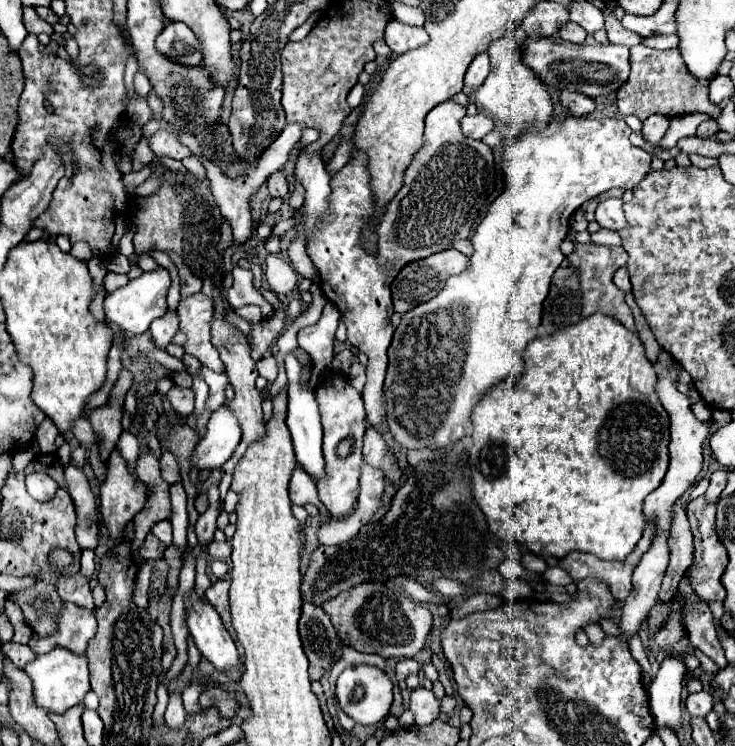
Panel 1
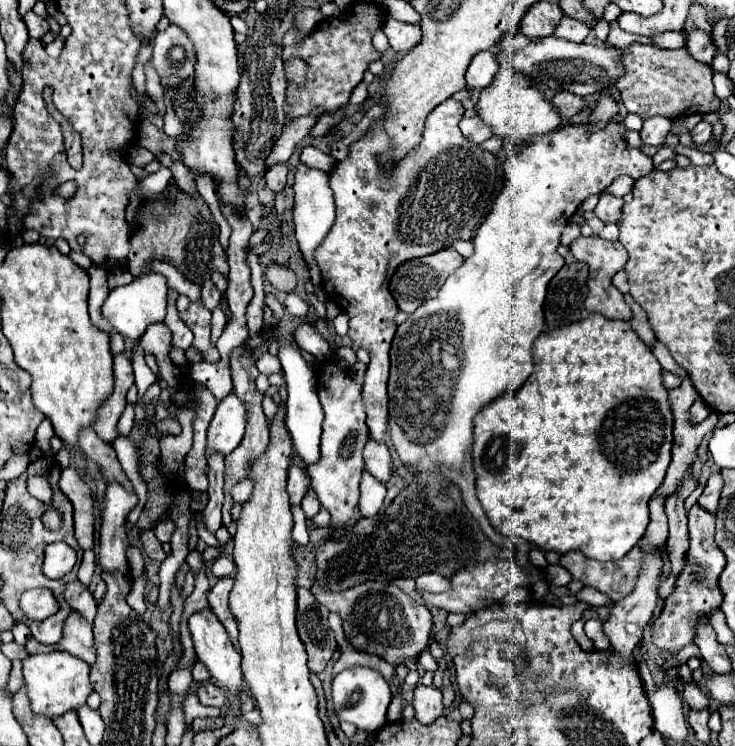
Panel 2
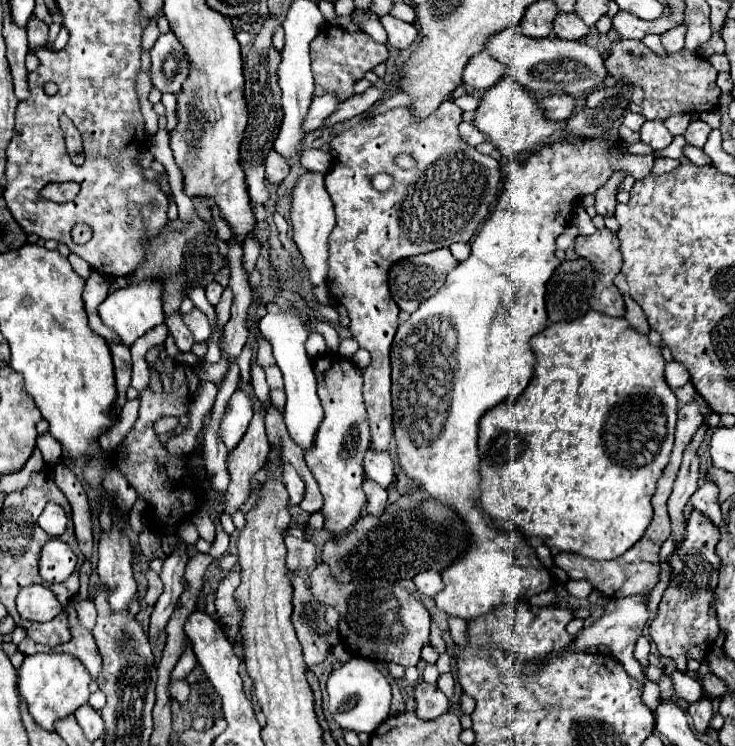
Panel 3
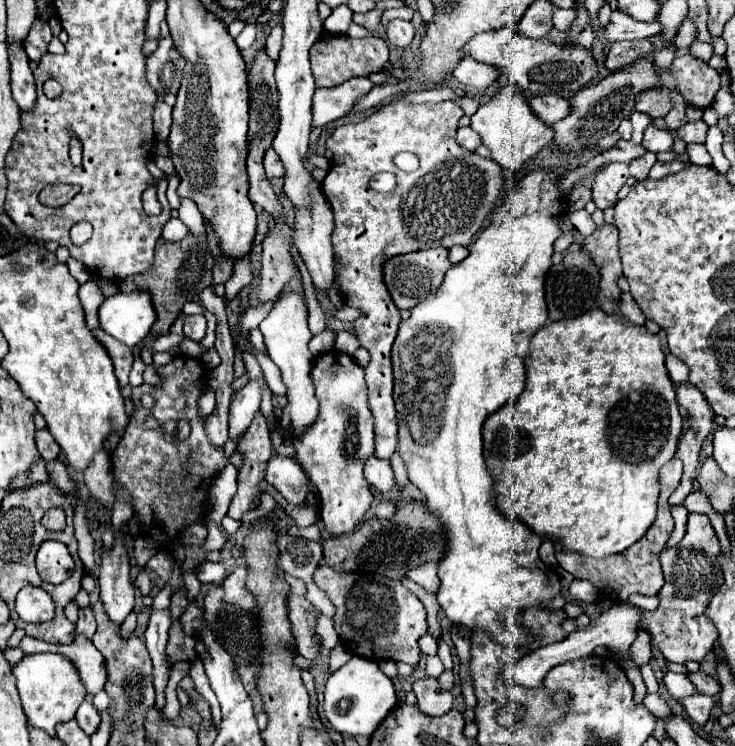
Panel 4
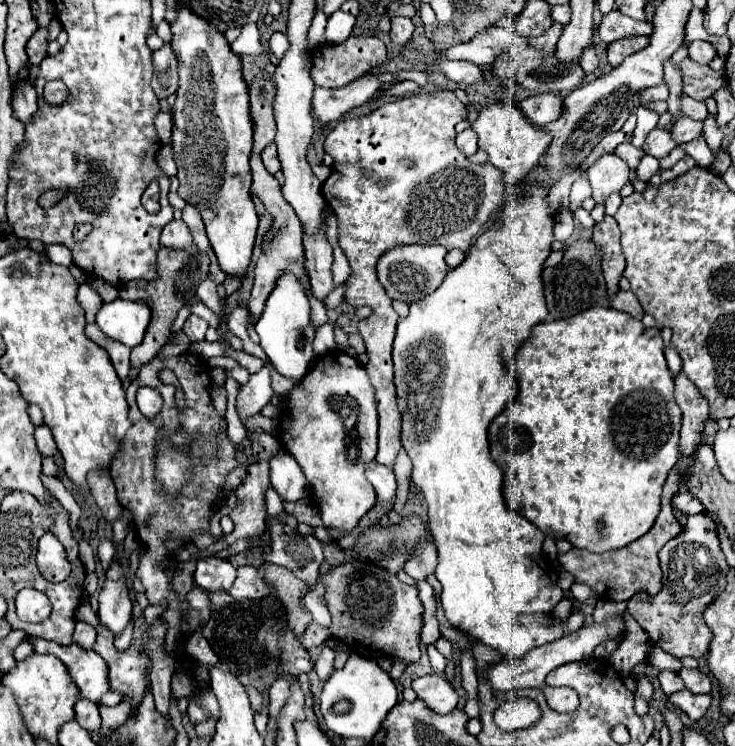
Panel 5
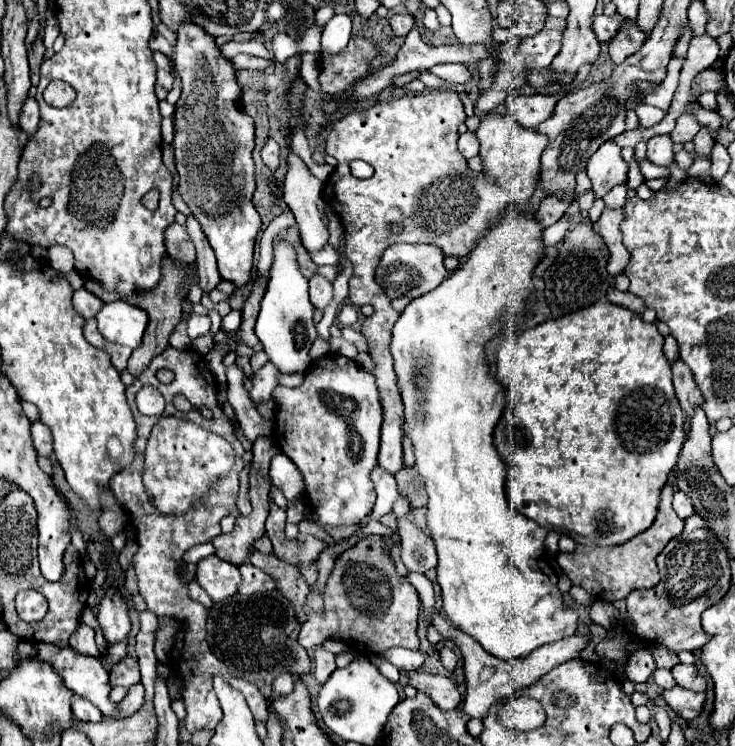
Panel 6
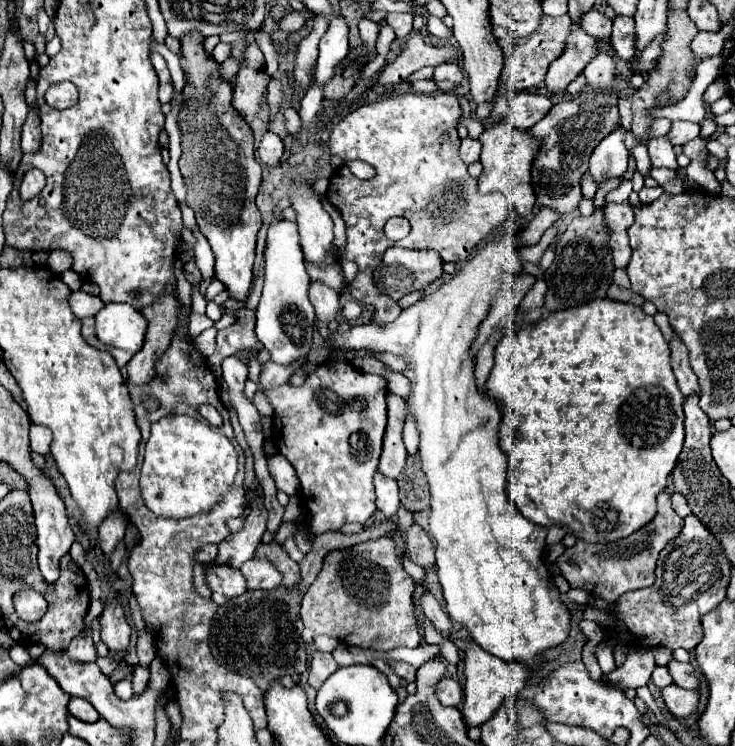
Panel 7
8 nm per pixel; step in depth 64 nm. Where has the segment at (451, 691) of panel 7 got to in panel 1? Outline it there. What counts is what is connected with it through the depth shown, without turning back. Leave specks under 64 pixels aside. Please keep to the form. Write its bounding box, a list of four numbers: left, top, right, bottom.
[410,688,440,726]

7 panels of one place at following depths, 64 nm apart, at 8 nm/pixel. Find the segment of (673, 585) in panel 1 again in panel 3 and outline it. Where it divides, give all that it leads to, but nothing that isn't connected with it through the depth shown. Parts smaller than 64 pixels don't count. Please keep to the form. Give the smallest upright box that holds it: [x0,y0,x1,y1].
[668,424,708,548]

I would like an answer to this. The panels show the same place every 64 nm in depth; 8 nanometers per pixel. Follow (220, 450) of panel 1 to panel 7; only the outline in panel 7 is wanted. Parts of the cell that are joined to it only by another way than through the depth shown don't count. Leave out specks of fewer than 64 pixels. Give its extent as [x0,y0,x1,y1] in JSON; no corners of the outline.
[258,358,306,392]

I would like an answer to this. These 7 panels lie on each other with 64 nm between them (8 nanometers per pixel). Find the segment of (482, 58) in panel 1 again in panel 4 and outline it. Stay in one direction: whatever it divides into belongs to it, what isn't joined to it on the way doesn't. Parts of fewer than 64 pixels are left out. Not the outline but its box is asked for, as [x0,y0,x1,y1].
[454,56,500,88]

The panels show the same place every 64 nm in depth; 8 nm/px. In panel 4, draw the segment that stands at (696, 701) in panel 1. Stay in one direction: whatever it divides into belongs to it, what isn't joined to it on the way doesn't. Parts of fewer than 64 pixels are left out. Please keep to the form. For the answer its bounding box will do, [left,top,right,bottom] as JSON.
[664,672,696,698]

